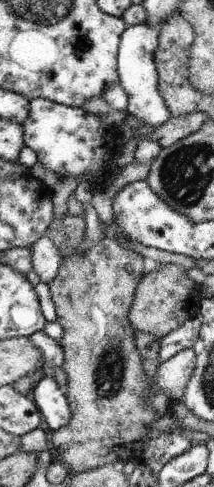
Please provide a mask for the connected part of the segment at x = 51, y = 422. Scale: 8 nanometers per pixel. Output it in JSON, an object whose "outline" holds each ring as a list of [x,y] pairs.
{"outline":[[[46,375],[36,382],[33,390],[33,402],[38,407],[38,411],[44,415],[48,427],[52,431],[66,427],[72,417],[66,390],[59,386],[54,377],[46,377]]]}

